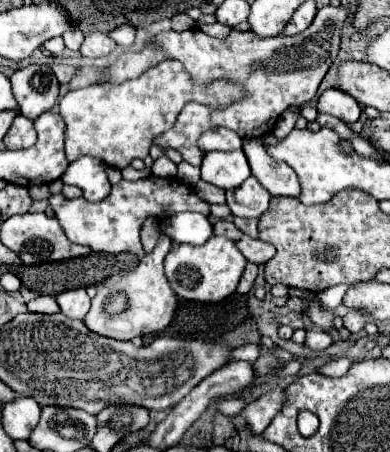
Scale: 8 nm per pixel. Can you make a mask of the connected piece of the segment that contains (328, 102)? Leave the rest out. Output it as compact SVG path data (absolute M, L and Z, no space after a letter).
M329 88L321 94L321 98L317 102L317 110L331 114L331 116L347 122L347 124L357 122L361 116L361 106L349 94L335 90L335 88Z

